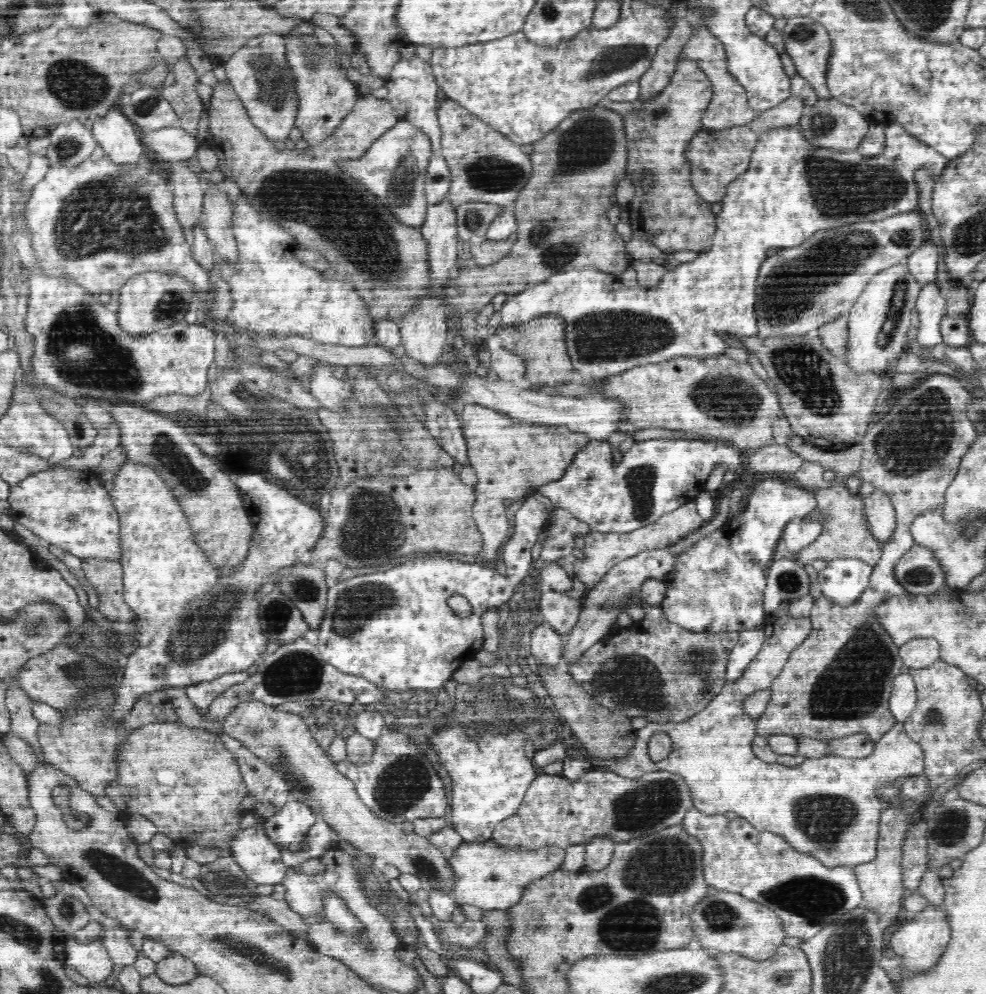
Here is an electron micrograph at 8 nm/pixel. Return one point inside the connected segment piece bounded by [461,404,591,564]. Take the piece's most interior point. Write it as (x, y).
(510, 457)

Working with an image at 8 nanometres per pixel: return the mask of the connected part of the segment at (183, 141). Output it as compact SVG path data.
M177 125L152 131L144 138L144 146L156 152L162 161L191 161L200 146L198 141Z

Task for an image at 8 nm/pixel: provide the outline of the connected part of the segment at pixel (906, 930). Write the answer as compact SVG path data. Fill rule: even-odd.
M930 904L926 905L915 915L905 919L892 932L890 938L890 944L892 950L894 950L894 954L904 958L904 962L900 964L910 974L914 974L914 970L918 970L918 966L930 966L930 962L934 962L934 958L938 958L938 954L942 954L942 950L946 950L946 942L950 942L950 926L946 922L946 912L944 912L942 906Z

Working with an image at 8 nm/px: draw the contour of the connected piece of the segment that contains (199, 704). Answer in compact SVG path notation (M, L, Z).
M247 671L226 673L214 680L199 682L192 686L185 687L188 698L194 703L200 716L205 716L207 706L222 692L228 690L230 686L240 684L248 680L250 674Z

